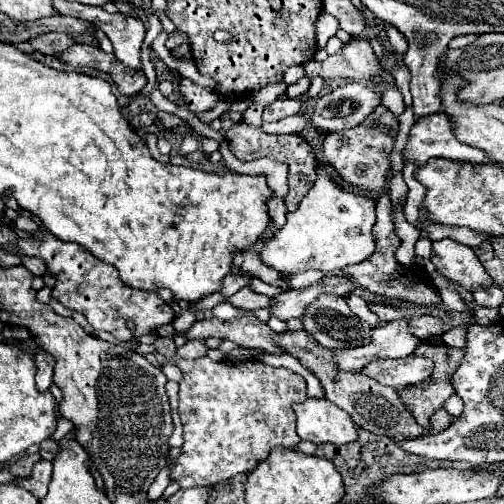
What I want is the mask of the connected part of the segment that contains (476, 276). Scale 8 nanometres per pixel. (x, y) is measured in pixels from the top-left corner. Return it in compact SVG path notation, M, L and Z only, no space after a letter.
M451 239L433 241L433 265L441 275L451 279L453 283L465 287L467 291L473 291L475 287L491 287L493 279L479 263L477 255L471 247L459 245Z

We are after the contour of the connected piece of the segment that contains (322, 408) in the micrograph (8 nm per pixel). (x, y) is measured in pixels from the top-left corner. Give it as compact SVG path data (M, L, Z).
M327 397L307 399L303 403L295 403L293 407L297 415L297 433L301 439L313 443L351 443L357 439L353 419Z

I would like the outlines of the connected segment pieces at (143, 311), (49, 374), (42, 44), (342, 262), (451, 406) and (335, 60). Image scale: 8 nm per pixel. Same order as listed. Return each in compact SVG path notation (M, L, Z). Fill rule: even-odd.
M37 235L37 241L23 241L23 239L17 241L17 249L21 255L45 259L49 273L57 277L57 283L53 287L53 297L59 299L65 307L83 313L93 329L107 331L117 341L127 341L131 337L147 335L167 323L173 323L175 319L173 309L161 297L127 287L119 279L119 273L115 271L115 267L111 267L109 263L103 263L101 259L95 259L95 255L91 255L89 251L83 251L83 247L75 243L63 243L55 239L53 235ZM127 319L135 321L135 331L129 331L125 327Z
M45 351L35 353L35 365L37 365L35 381L37 381L37 391L41 391L41 393L45 393L53 383L53 363L55 363L55 359L49 353L45 353Z
M43 33L35 39L29 41L33 45L33 51L35 53L41 53L41 55L57 55L61 53L63 49L67 49L69 45L73 45L75 41L67 35L67 33Z
M317 167L317 181L303 197L299 207L287 213L287 223L275 229L273 237L263 237L263 249L259 251L261 261L267 267L277 269L289 277L307 269L317 269L327 275L365 261L375 251L373 225L375 225L375 201L367 195L347 193L339 189L323 167Z
M453 393L453 395L443 403L443 409L445 409L447 413L451 413L451 417L459 417L461 411L463 411L463 401Z
M349 39L339 53L327 57L323 63L309 61L305 65L307 77L321 75L327 77L345 77L355 81L367 81L377 73L377 57L367 39Z

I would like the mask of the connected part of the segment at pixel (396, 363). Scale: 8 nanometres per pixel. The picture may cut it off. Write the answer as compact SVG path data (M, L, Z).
M409 355L403 359L377 359L371 361L367 367L363 367L361 371L363 375L375 379L377 383L399 389L427 379L433 371L433 361L417 355Z

